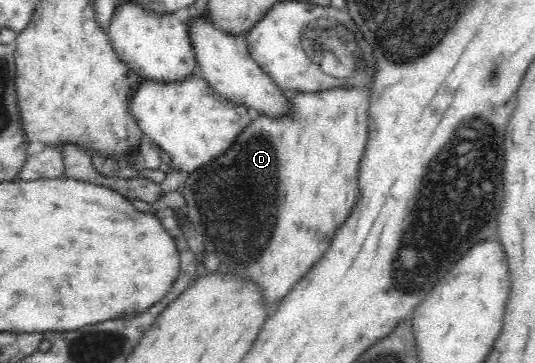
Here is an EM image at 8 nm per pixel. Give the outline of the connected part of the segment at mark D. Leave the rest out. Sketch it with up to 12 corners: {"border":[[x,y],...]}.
{"border":[[370,90],[286,92],[187,174],[206,251],[280,301],[358,195]]}

